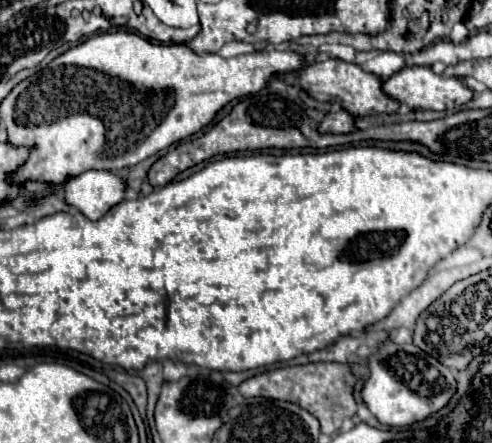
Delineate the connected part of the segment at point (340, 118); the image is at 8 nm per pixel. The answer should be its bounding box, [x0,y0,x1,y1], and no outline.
[318,110,354,134]

